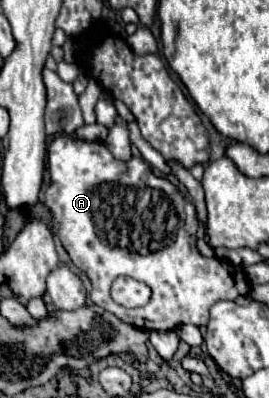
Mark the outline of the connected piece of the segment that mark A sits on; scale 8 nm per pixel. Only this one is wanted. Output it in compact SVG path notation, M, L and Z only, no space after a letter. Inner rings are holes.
M59 136L59 138L53 138L49 148L47 148L47 168L49 168L49 176L51 176L51 186L45 190L45 206L51 210L53 214L53 220L57 224L57 238L61 240L63 248L67 250L71 262L89 276L91 284L93 284L93 292L91 292L91 300L109 310L111 314L115 314L119 320L131 324L131 326L137 326L141 330L173 330L173 328L179 328L183 324L193 324L193 326L207 326L209 322L209 308L219 302L219 300L237 300L241 294L245 294L247 290L241 290L239 286L239 278L237 278L237 268L231 266L229 262L223 262L219 258L203 258L199 256L199 252L195 250L195 230L197 230L197 212L195 212L195 206L175 188L175 184L171 184L167 178L161 178L161 176L155 176L153 170L149 168L149 164L143 160L143 158L131 158L131 160L117 160L109 148L103 144L103 142L85 142L85 140L77 140L77 138L71 138L71 136ZM119 276L131 276L135 280L141 280L145 282L149 288L151 288L151 300L149 304L145 304L143 308L135 308L135 310L129 310L129 308L123 308L119 306L117 302L113 302L109 290L111 290L111 282Z

